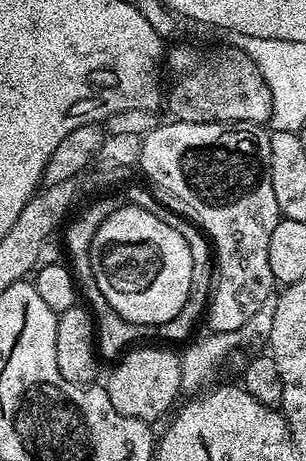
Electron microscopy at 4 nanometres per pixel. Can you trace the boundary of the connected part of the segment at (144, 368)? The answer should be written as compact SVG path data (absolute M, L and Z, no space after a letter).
M133 347L115 362L116 370L109 375L106 382L108 398L110 403L114 403L114 411L139 421L155 423L172 404L177 404L176 396L181 396L182 393L180 353L171 353L168 349L171 348Z

